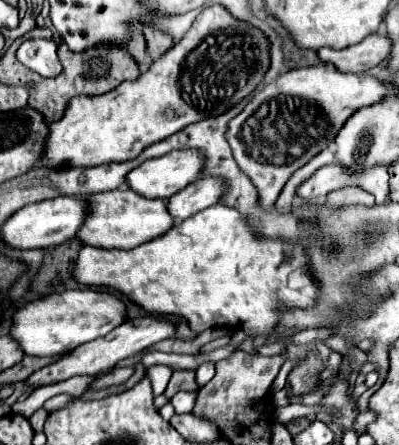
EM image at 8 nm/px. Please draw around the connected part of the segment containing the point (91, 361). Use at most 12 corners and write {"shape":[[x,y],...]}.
{"shape":[[173,317],[127,319],[27,377],[27,387],[97,375],[173,337]]}

